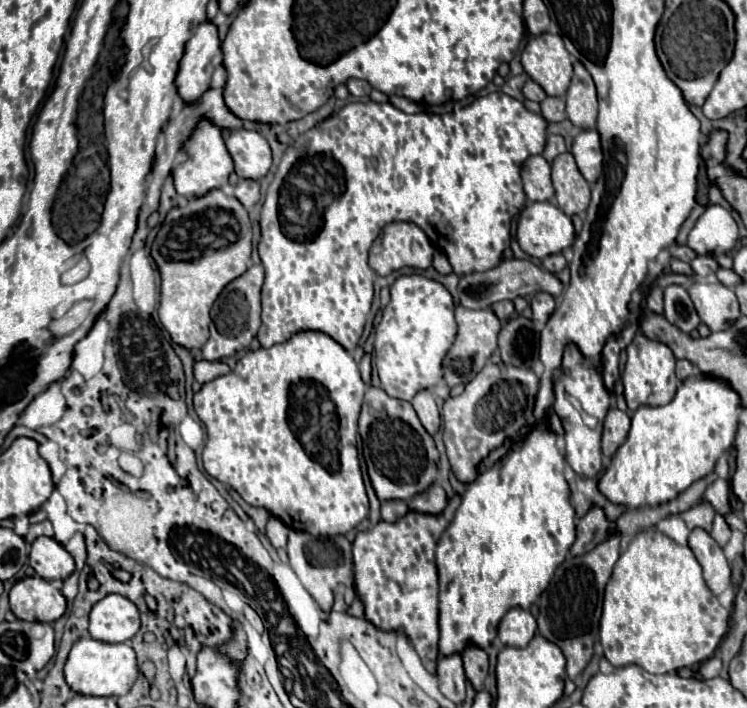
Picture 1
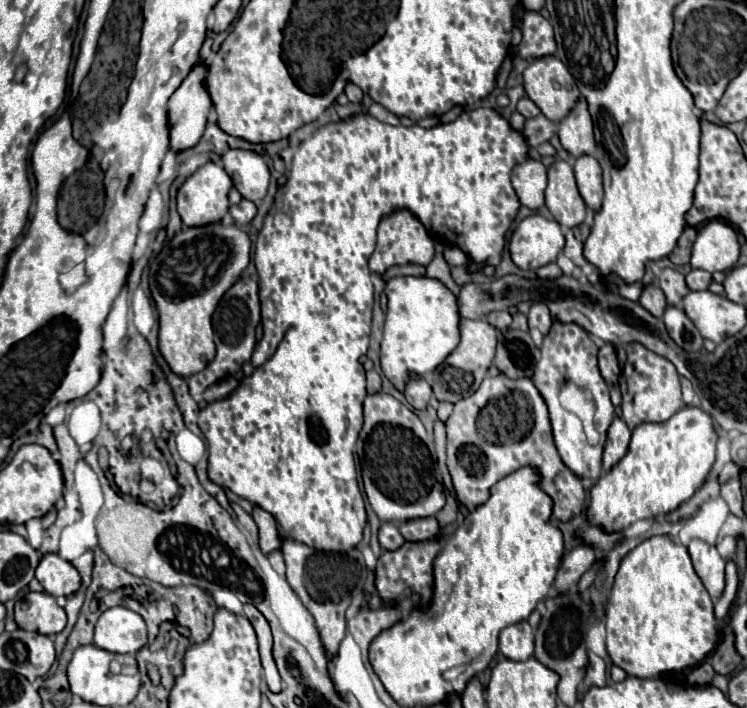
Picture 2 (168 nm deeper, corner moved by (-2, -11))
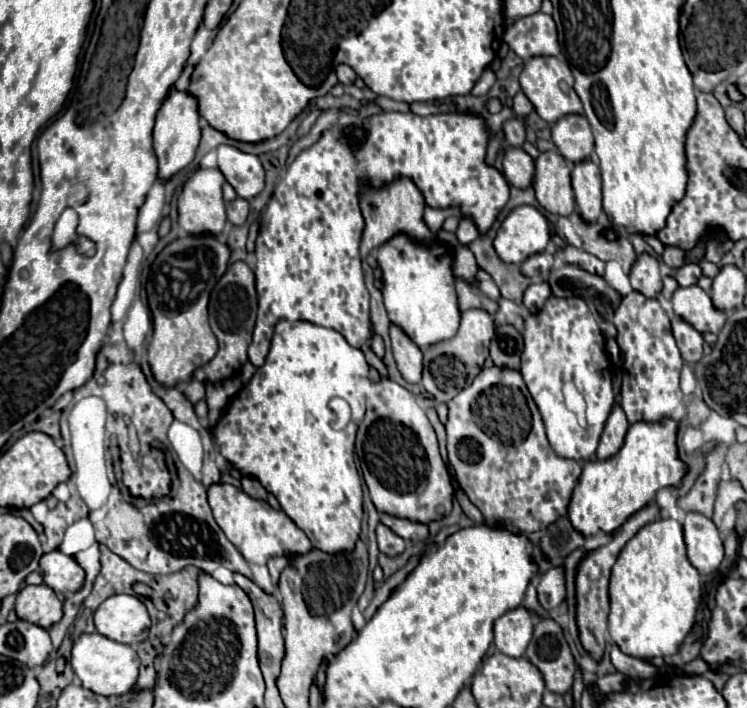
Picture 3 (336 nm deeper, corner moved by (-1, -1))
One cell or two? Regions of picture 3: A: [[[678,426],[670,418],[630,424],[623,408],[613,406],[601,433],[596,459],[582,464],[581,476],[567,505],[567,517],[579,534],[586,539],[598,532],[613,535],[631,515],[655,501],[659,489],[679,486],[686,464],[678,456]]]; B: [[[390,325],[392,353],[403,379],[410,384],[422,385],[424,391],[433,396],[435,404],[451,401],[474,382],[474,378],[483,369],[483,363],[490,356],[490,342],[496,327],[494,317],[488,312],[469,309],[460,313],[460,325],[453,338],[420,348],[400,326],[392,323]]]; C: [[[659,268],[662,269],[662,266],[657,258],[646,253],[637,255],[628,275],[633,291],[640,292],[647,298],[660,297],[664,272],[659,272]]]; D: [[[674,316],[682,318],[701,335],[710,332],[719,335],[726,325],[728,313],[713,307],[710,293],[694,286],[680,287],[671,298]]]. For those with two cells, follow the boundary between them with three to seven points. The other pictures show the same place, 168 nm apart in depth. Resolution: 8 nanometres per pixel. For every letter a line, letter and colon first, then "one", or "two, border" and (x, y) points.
A: two, border (630, 424), (625, 432), (622, 446), (609, 457), (596, 459)
B: two, border (421, 348), (422, 369), (419, 383)
C: one
D: one

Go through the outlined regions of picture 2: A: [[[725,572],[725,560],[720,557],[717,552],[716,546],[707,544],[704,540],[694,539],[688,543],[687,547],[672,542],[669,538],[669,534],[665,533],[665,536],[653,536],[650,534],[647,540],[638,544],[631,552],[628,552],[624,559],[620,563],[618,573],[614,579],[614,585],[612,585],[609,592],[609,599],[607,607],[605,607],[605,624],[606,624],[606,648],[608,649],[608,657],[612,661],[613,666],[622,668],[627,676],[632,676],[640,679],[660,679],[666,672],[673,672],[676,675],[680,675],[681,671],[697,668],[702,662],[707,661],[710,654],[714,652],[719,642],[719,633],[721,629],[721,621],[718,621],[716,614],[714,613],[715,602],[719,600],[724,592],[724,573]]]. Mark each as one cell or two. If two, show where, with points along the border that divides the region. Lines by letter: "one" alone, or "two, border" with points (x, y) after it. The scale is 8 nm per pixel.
A: two, border (687, 547), (686, 549), (695, 573), (707, 594), (715, 601)

